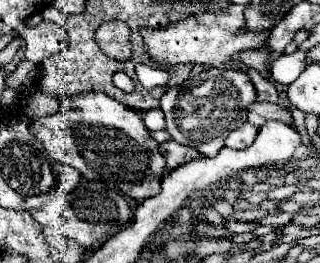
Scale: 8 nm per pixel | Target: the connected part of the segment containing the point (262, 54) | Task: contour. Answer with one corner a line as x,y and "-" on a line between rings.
263,46
263,48
259,48
259,50
253,50
253,52
241,52
239,54
239,58
243,60
243,64
247,66
247,68
255,68
255,70
259,70
265,78
267,78
267,68
269,68
269,48
267,46

